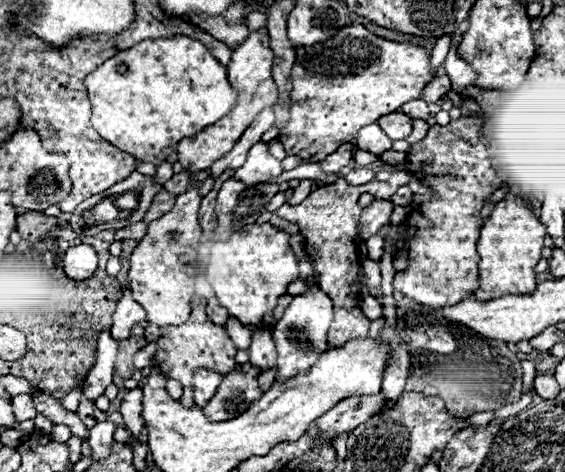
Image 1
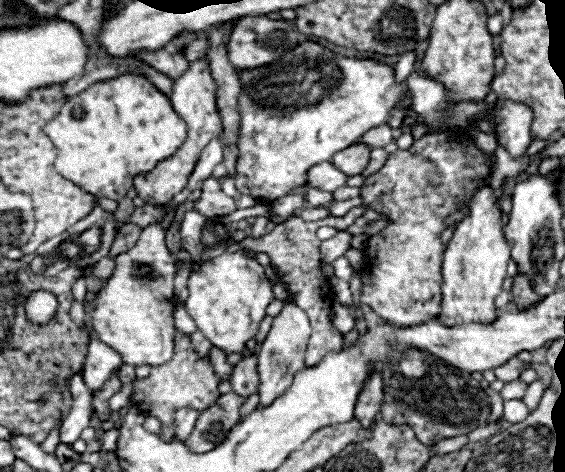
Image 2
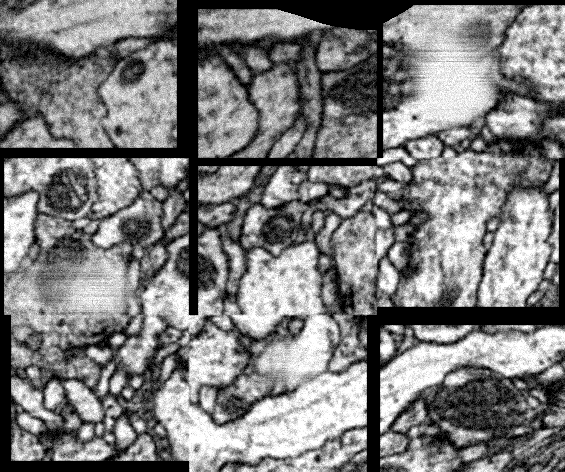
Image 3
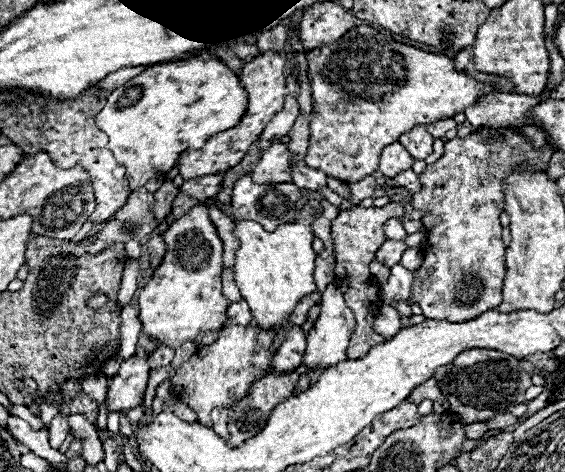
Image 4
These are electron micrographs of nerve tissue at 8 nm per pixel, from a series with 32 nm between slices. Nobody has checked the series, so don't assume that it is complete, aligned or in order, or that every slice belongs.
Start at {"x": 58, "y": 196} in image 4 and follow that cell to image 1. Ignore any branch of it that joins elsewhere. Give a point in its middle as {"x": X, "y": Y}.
{"x": 37, "y": 180}

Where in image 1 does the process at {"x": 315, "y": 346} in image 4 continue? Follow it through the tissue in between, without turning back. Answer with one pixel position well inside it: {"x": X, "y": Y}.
{"x": 302, "y": 336}

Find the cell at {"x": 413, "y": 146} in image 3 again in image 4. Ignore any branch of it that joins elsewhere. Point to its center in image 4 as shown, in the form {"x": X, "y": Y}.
{"x": 420, "y": 143}

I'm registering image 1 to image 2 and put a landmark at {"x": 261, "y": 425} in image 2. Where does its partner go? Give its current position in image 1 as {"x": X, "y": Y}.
{"x": 283, "y": 394}

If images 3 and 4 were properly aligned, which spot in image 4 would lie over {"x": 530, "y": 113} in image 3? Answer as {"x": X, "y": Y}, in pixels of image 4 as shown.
{"x": 507, "y": 106}

